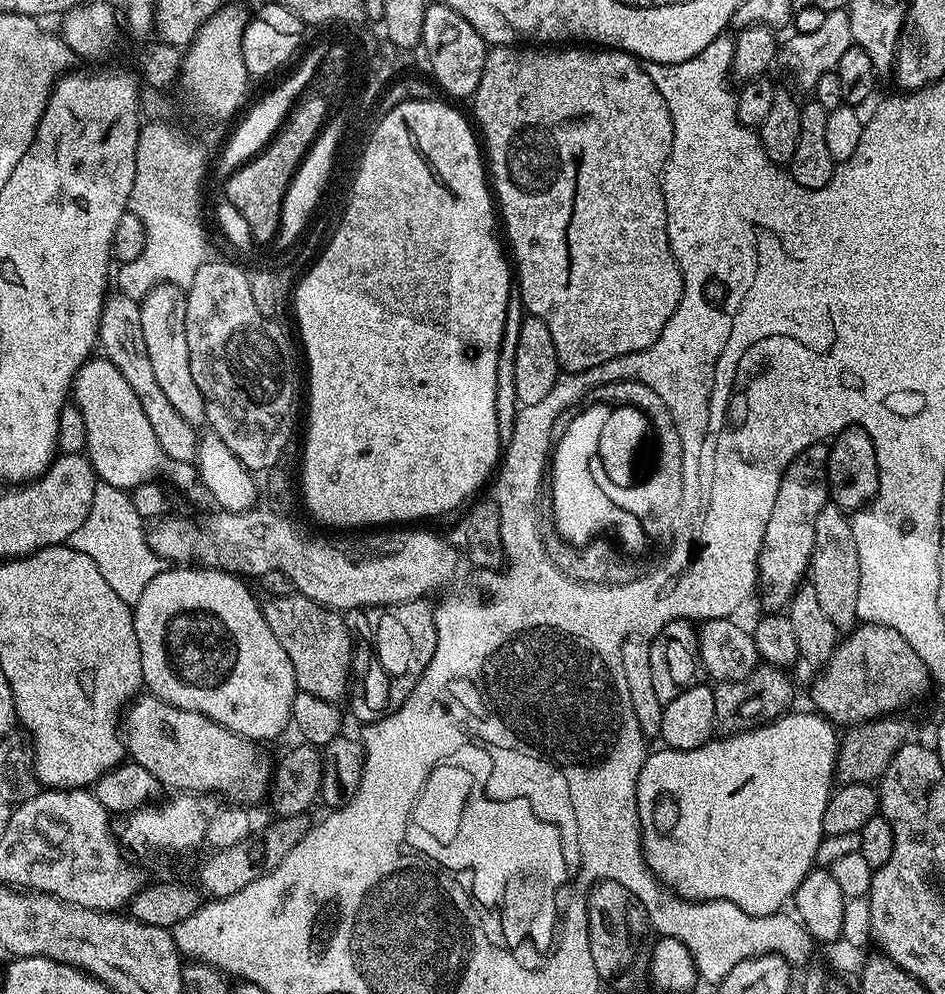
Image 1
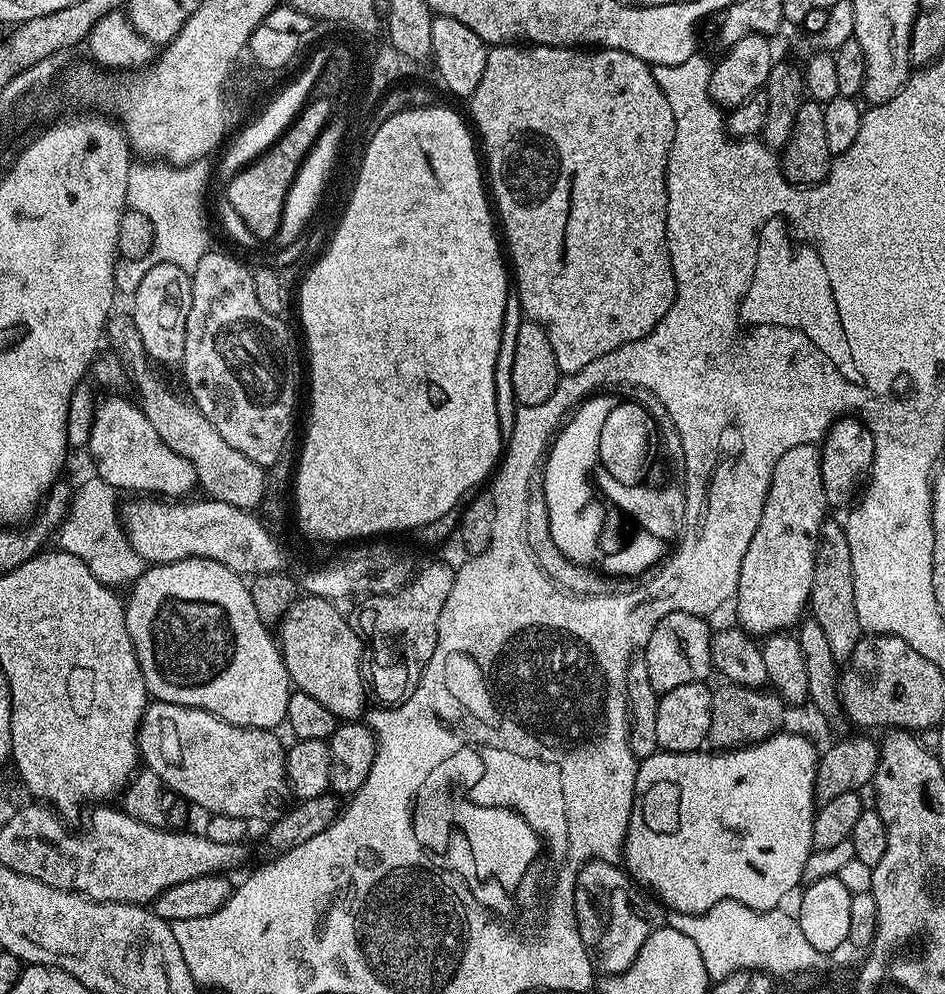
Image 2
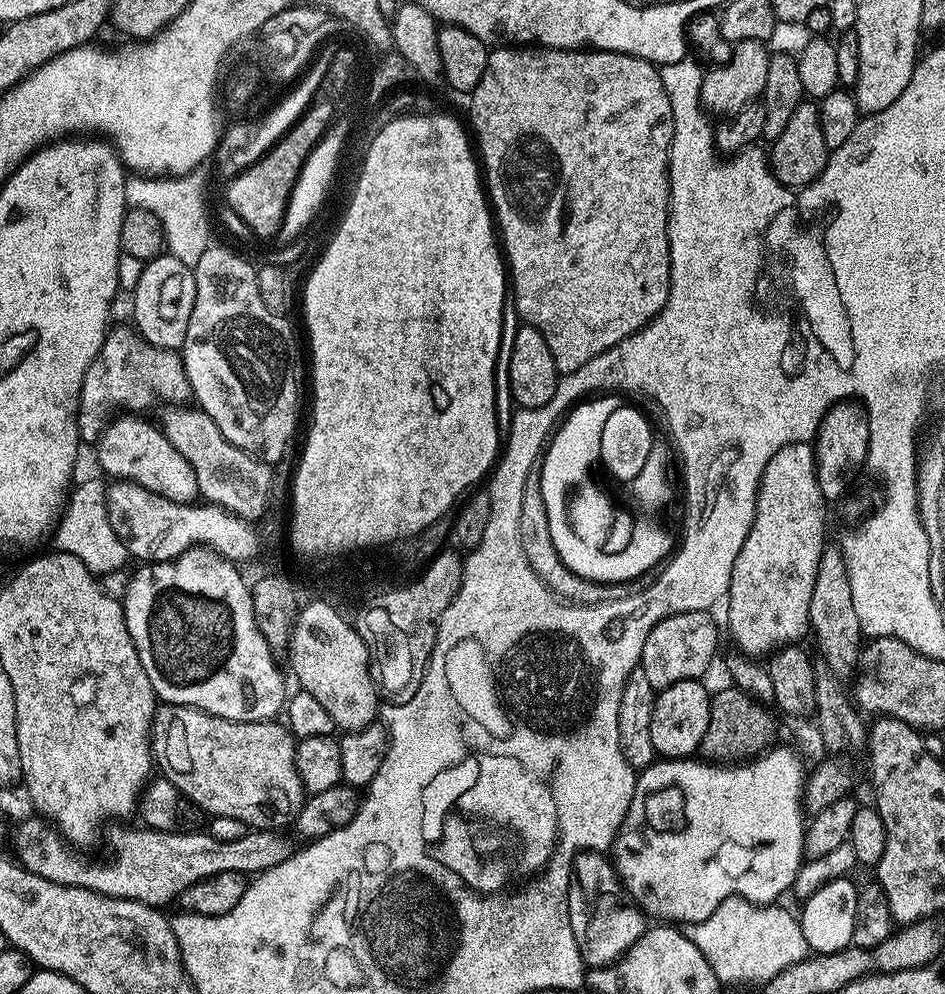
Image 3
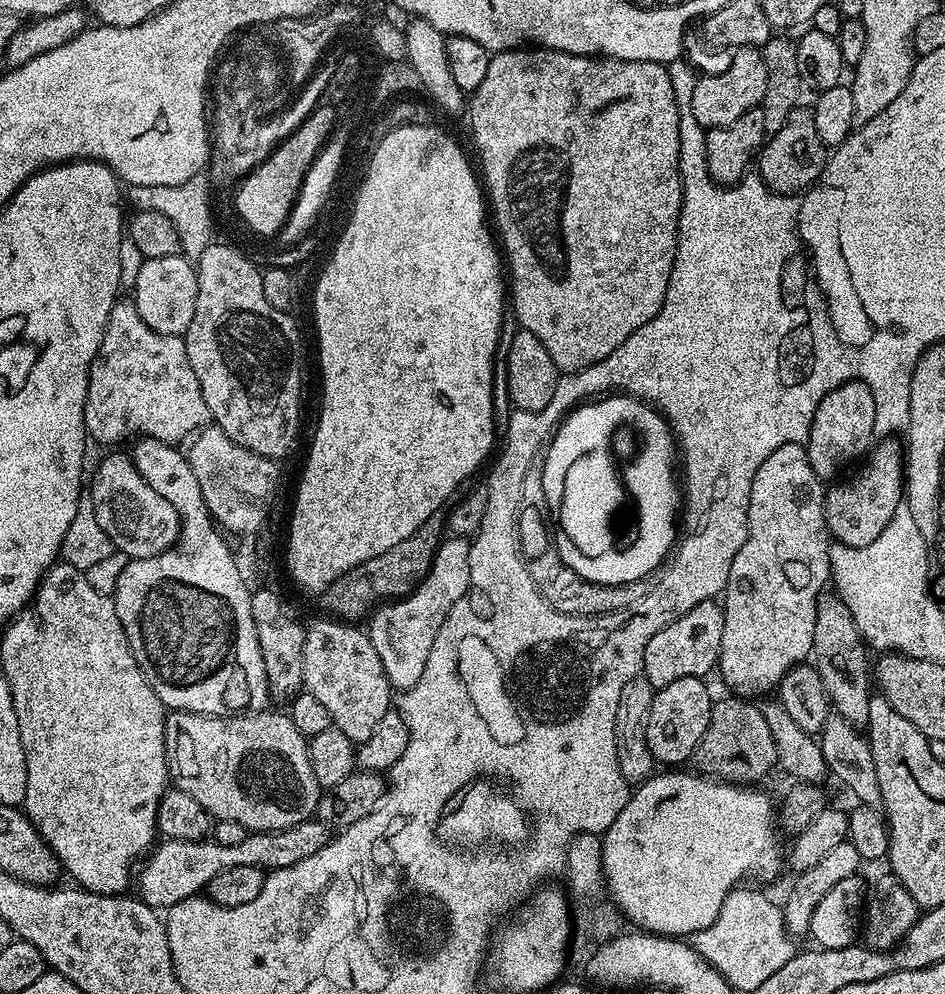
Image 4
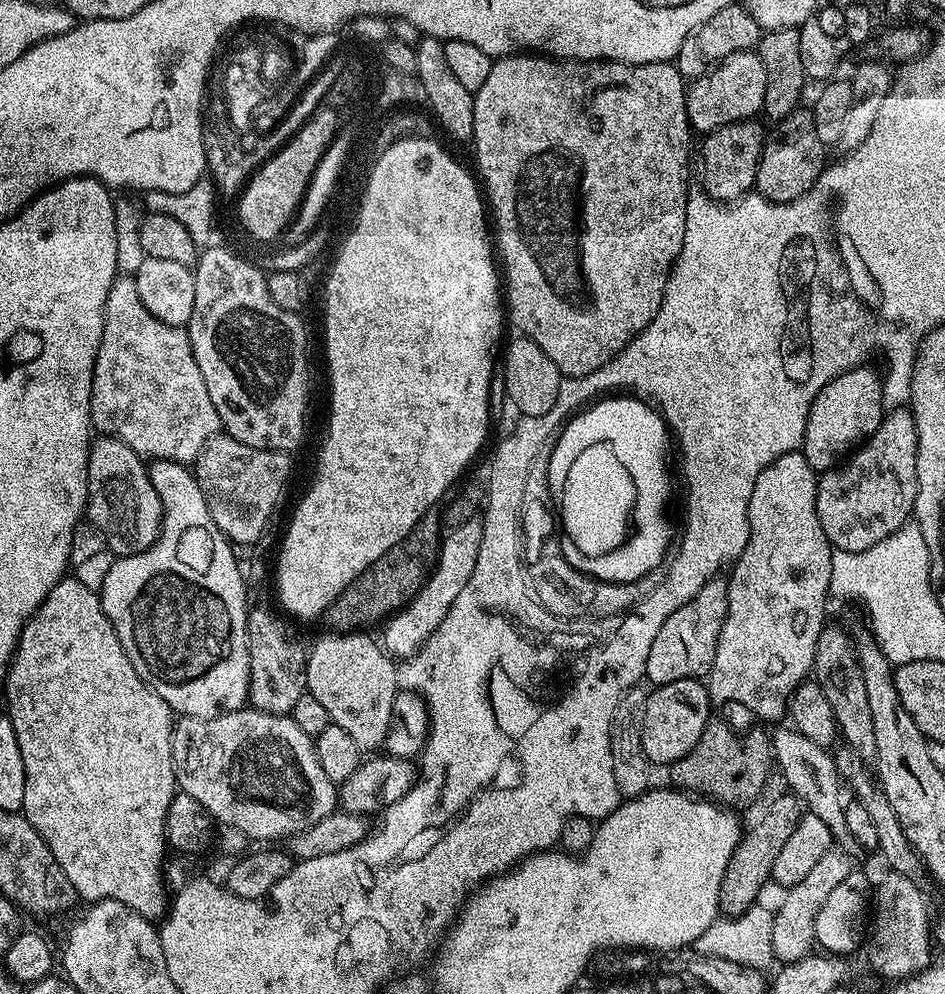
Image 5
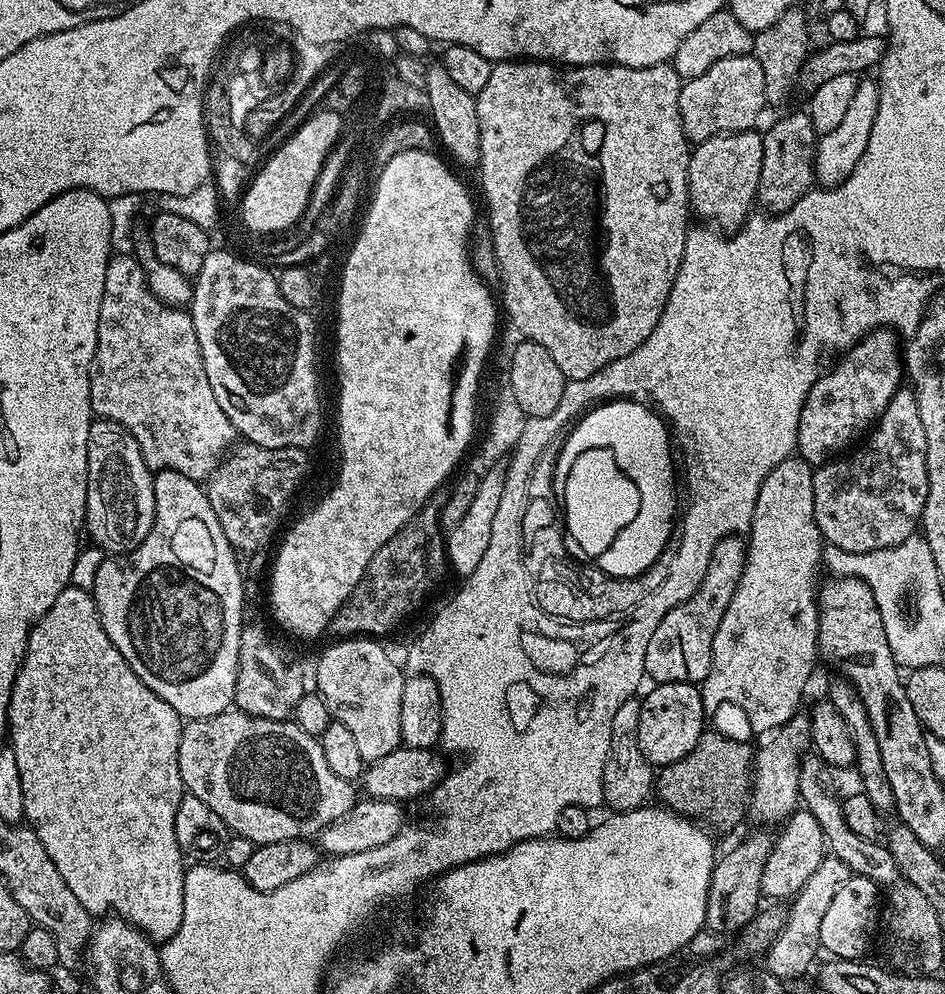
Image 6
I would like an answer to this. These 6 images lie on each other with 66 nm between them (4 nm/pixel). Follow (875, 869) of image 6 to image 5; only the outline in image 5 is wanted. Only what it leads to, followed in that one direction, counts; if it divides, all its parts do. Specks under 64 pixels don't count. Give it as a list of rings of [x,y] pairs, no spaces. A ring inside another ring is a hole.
[[[791,726],[780,728],[777,732],[773,731],[771,738],[775,767],[784,775],[785,782],[792,787],[789,789],[800,797],[811,815],[822,818],[822,822],[826,822],[826,826],[830,826],[833,841],[843,851],[859,853],[861,846],[854,838],[854,834],[850,834],[850,830],[846,827],[846,818],[844,817],[846,804],[845,801],[840,801],[842,781],[840,772],[836,769],[835,755],[829,749],[818,746],[818,742],[810,742],[810,738],[806,738]]]

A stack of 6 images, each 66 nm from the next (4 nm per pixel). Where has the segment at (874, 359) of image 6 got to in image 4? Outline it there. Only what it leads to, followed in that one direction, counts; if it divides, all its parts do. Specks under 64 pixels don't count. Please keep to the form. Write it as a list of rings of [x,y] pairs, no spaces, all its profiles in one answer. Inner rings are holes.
[[[851,380],[830,390],[830,394],[818,402],[818,410],[814,410],[814,422],[806,441],[810,466],[818,479],[822,482],[835,481],[847,464],[855,465],[873,447],[875,417],[874,394],[861,380]]]

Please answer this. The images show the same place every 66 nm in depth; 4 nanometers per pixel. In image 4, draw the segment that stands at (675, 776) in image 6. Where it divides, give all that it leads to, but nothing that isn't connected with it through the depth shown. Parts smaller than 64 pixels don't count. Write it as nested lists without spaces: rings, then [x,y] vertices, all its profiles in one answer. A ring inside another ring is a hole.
[[[728,694],[712,705],[710,722],[702,742],[692,751],[691,767],[701,776],[719,780],[725,784],[752,786],[777,767],[778,746],[774,734],[770,734],[770,725],[762,718],[760,704],[736,694]]]

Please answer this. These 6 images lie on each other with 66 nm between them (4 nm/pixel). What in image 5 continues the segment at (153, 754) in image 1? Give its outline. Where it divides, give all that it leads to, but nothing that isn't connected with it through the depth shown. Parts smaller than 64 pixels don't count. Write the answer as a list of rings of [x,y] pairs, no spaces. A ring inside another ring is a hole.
[[[245,706],[239,712],[222,712],[206,720],[180,716],[172,725],[172,757],[177,789],[190,794],[190,798],[198,798],[217,825],[234,826],[234,830],[242,830],[252,842],[287,841],[288,837],[314,826],[314,822],[322,822],[322,818],[338,808],[338,785],[326,778],[313,737],[298,730],[291,715],[275,716]]]

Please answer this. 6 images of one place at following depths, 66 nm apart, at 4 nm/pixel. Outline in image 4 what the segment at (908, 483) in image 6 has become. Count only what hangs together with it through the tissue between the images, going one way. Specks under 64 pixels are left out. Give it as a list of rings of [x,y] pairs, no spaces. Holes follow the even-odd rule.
[[[896,438],[881,439],[867,453],[866,459],[855,469],[857,472],[849,480],[841,479],[825,491],[824,517],[828,535],[837,545],[845,544],[851,548],[870,546],[870,542],[874,542],[874,538],[878,538],[878,534],[882,534],[882,530],[890,526],[890,518],[894,518],[896,511],[902,507],[902,501],[906,496],[906,452],[901,441],[900,444],[898,441]]]

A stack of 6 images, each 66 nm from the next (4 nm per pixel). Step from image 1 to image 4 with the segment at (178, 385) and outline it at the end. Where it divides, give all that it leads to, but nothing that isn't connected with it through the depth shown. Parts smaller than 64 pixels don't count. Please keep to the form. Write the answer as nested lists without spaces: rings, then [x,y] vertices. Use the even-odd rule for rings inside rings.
[[[174,255],[144,260],[141,265],[136,272],[134,303],[142,322],[158,334],[183,336],[194,318],[194,306],[198,306],[198,278],[193,261]]]

